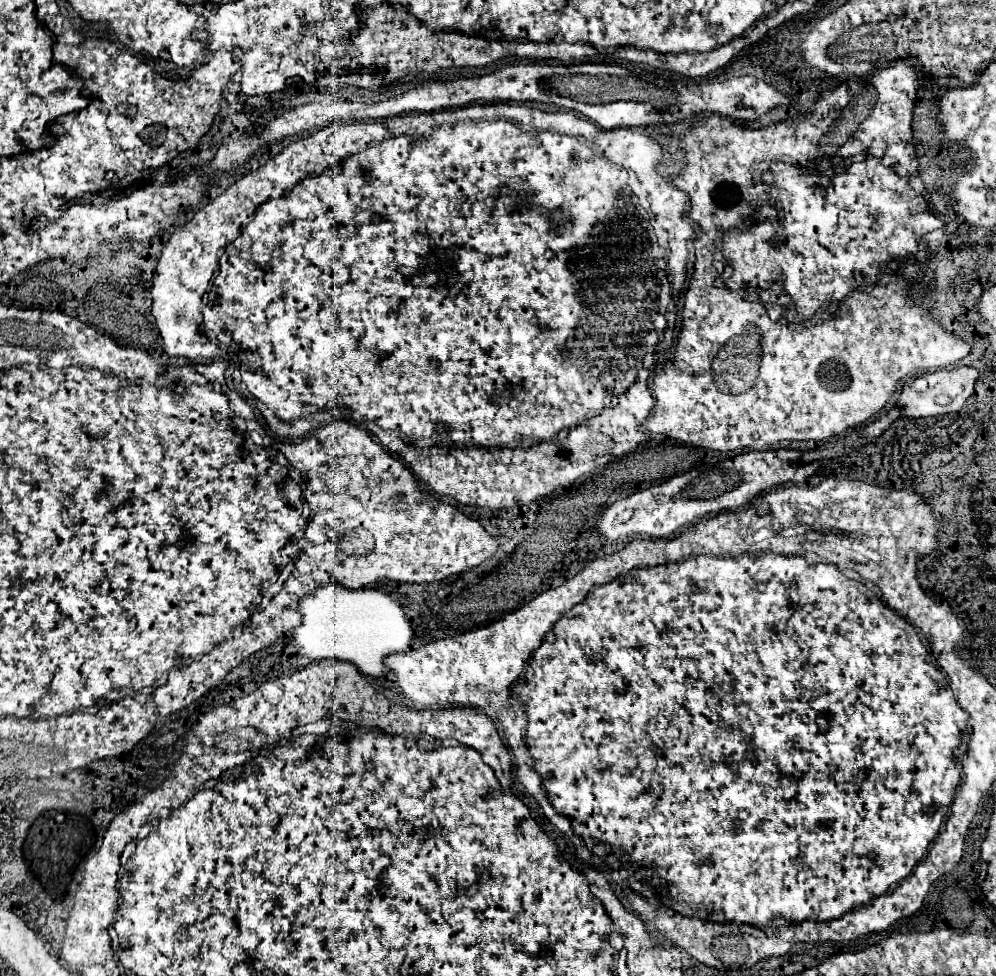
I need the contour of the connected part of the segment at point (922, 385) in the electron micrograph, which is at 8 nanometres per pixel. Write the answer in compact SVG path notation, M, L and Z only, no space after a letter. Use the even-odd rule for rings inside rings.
M962 366L958 370L940 370L940 372L924 374L924 376L915 379L911 386L906 386L902 390L896 404L900 408L904 408L904 416L908 416L908 418L928 418L928 416L940 416L940 414L956 412L964 406L968 396L974 392L974 384L976 384L978 376L980 374L978 374L976 368L972 370L972 368L966 368L966 366ZM938 396L948 396L950 402L948 404L938 404Z

